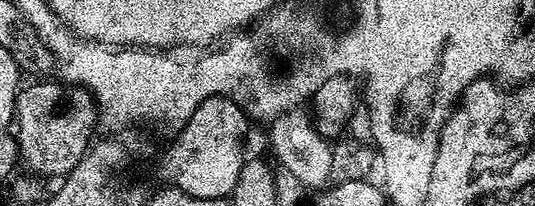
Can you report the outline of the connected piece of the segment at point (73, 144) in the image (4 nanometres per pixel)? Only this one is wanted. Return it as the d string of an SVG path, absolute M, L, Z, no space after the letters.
M36 83L27 85L17 92L16 96L16 134L17 141L17 156L21 166L29 174L38 177L44 175L52 175L57 179L63 178L72 172L72 169L81 161L85 153L91 146L92 131L94 125L98 123L98 110L96 102L93 100L91 93L88 90L76 87L69 93L70 100L64 100L65 90L61 84L54 83Z

